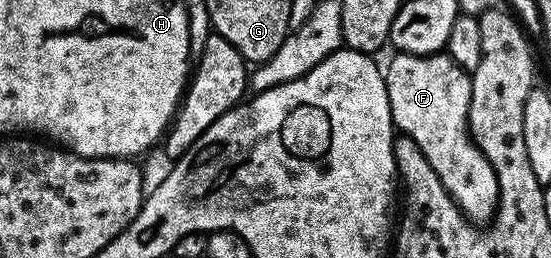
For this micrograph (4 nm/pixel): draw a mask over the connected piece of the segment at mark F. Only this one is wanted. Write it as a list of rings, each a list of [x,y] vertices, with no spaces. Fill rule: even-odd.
[[[448,54],[392,56],[389,68],[384,68],[385,88],[391,105],[393,126],[404,138],[415,141],[415,145],[427,157],[431,169],[447,189],[447,193],[457,202],[457,208],[470,223],[485,225],[497,213],[497,174],[472,139],[469,138],[469,102],[473,96],[473,80],[470,72],[464,71]]]

